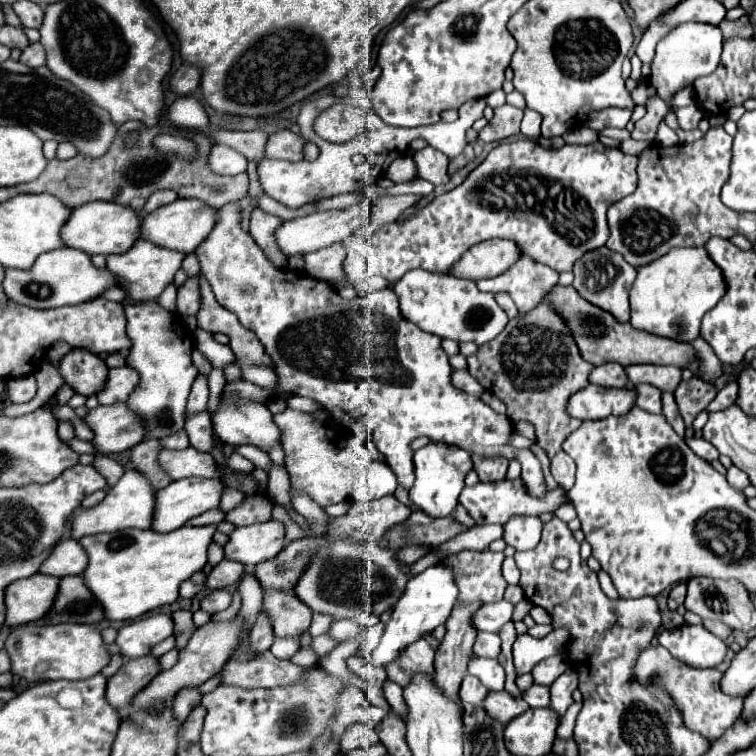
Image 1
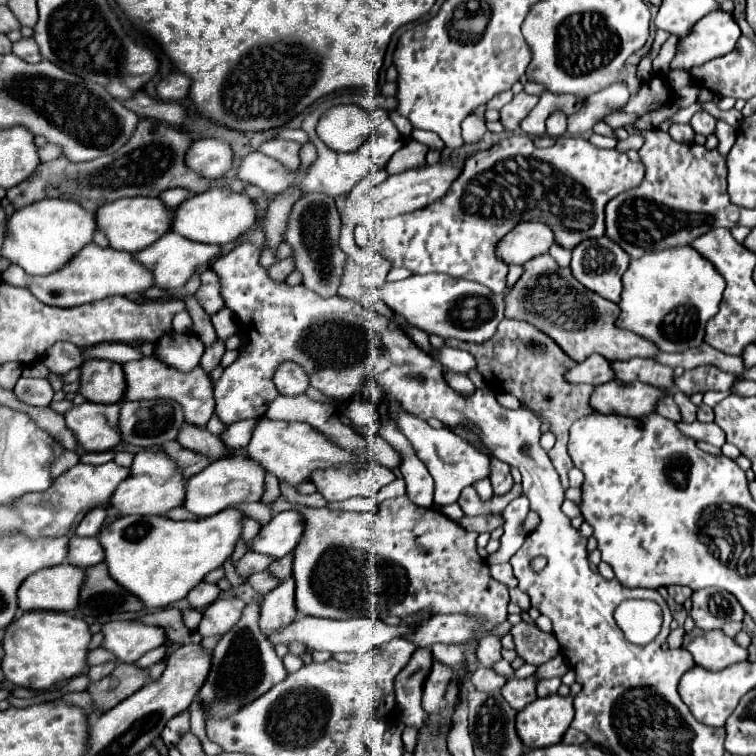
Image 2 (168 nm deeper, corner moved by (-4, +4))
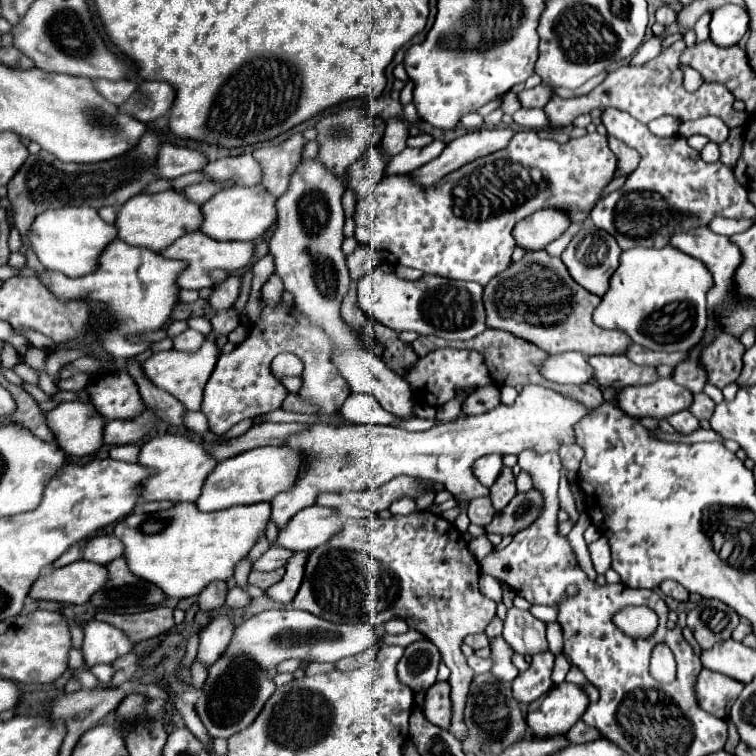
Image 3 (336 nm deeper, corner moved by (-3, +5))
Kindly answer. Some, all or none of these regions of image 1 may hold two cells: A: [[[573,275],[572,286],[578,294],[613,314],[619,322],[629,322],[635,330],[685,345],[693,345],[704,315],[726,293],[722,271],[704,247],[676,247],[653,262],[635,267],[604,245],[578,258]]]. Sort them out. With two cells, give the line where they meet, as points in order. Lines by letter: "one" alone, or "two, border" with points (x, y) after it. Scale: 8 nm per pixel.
A: two, border (636, 267), (636, 273), (628, 293), (629, 321)

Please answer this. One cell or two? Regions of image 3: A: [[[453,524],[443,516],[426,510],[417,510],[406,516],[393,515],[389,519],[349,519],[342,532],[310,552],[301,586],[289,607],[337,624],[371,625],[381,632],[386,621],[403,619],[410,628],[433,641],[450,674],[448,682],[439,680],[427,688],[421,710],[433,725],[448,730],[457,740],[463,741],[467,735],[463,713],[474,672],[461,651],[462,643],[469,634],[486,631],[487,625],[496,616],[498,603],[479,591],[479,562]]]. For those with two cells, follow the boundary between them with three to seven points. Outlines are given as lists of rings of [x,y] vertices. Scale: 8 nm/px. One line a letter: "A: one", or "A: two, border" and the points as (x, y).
A: two, border (448, 682), (452, 711), (451, 724), (448, 730)

